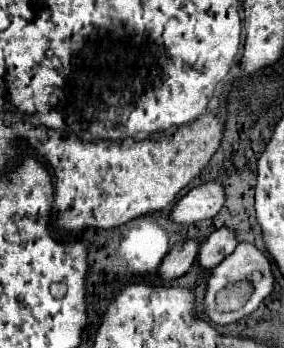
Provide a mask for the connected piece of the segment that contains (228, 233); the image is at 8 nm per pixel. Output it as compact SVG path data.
M219 228L201 244L197 262L201 264L201 268L215 268L217 264L221 264L223 258L227 258L237 248L237 244L239 240L235 230Z

